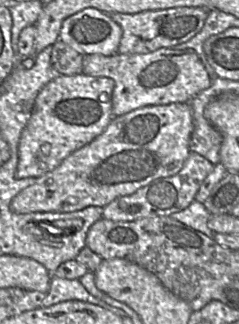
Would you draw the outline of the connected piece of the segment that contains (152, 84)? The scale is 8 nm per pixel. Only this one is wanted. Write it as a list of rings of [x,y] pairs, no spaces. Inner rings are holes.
[[[159,48],[143,54],[115,53],[110,56],[88,54],[83,58],[82,73],[114,81],[112,106],[115,117],[144,106],[190,103],[212,82],[193,49]]]

